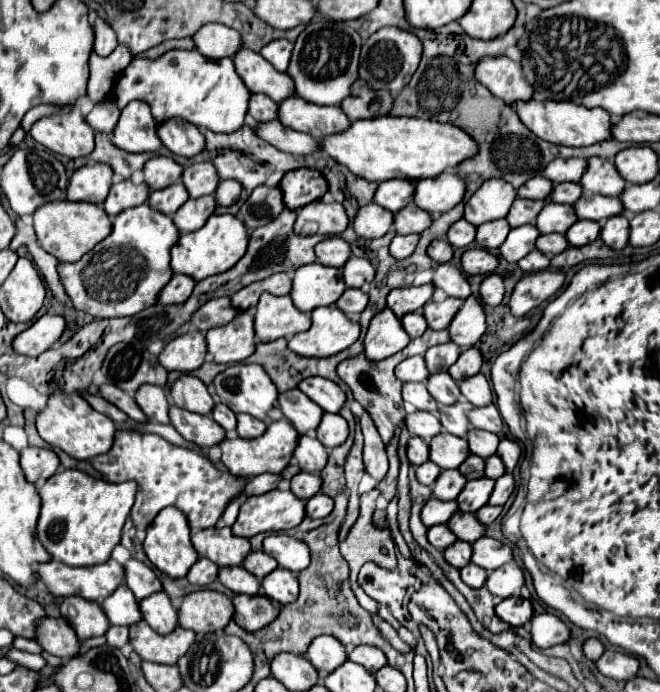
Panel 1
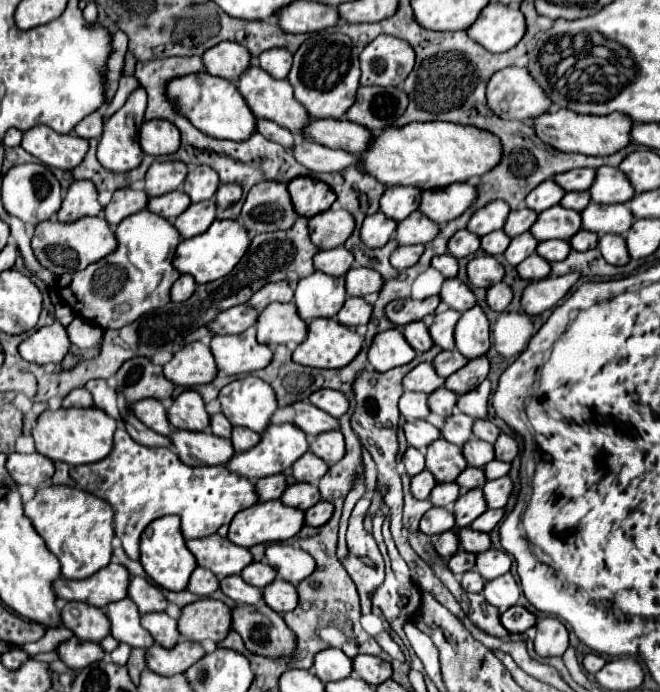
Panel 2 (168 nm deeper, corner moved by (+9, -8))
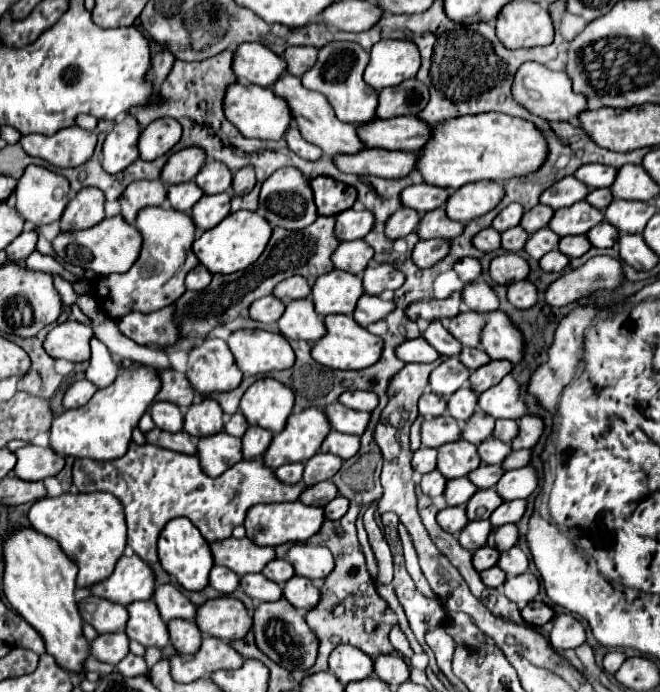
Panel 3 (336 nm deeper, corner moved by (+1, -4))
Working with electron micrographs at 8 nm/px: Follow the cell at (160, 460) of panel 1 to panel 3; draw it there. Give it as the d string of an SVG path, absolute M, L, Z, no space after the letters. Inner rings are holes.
M132 443L128 453L114 461L76 459L72 467L72 481L80 493L106 491L124 503L128 523L128 545L146 563L158 561L156 543L164 525L174 517L188 517L204 535L208 543L232 537L234 527L242 525L250 507L258 503L298 501L306 489L304 483L286 485L280 483L272 467L264 465L264 459L240 461L220 477L208 477L200 469L196 455L184 455L168 451L156 445Z

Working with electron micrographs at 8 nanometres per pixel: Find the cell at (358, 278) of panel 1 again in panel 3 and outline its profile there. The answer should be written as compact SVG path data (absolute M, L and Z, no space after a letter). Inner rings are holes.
M372 263L366 267L362 277L364 277L364 291L368 295L380 295L386 289L396 291L406 281L404 273L400 273L400 269L396 269L390 263Z

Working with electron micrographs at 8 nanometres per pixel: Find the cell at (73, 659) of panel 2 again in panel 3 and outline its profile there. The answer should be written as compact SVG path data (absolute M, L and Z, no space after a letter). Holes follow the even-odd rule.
M124 631L120 633L104 633L104 635L98 635L94 641L92 641L92 657L104 661L104 663L110 663L110 665L118 665L128 653L128 635L124 635Z

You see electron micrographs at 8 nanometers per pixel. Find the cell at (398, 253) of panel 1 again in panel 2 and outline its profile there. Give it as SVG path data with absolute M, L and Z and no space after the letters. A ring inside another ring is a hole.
M400 245L392 255L390 255L390 263L394 269L406 269L412 267L420 255L424 251L424 245Z

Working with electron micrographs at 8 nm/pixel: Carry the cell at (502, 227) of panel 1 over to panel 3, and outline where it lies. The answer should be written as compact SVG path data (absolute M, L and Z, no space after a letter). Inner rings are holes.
M520 225L502 233L502 247L506 251L514 251L516 253L516 251L524 249L524 243L526 241L528 241L528 233Z

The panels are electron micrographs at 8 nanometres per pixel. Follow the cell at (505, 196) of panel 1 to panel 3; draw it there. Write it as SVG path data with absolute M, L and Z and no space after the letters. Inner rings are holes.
M512 203L512 205L508 205L506 209L502 209L502 211L496 215L492 227L494 227L496 231L500 231L500 233L506 231L506 229L512 229L512 227L520 225L522 213L524 213L524 207L520 207L520 203Z

